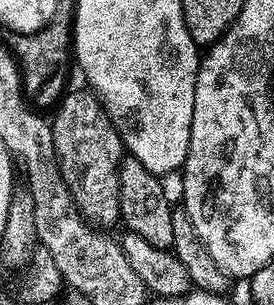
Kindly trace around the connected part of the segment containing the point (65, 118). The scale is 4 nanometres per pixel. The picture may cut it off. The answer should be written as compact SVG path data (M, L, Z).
M90 90L84 92L71 92L59 104L55 112L55 120L50 121L53 134L53 146L61 166L61 174L71 191L71 197L79 207L83 217L95 226L107 226L103 224L119 224L119 167L123 162L125 149L123 140L119 137L119 131L115 123L107 116L106 110L100 104L98 96Z

